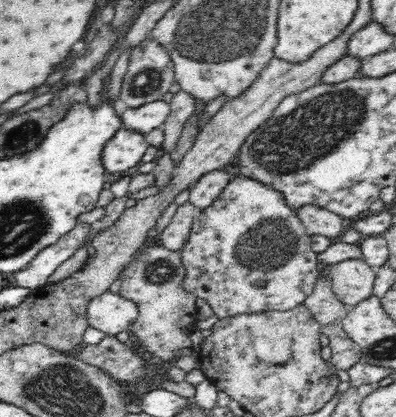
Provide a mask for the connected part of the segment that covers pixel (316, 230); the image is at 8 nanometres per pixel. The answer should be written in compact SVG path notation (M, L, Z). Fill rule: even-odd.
M306 204L295 212L309 235L322 234L337 241L344 232L343 218L318 205Z

